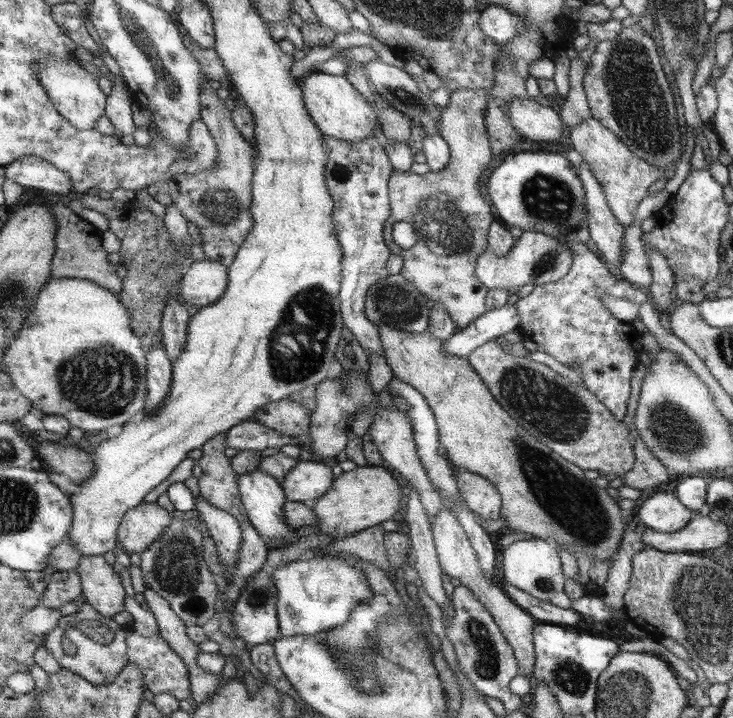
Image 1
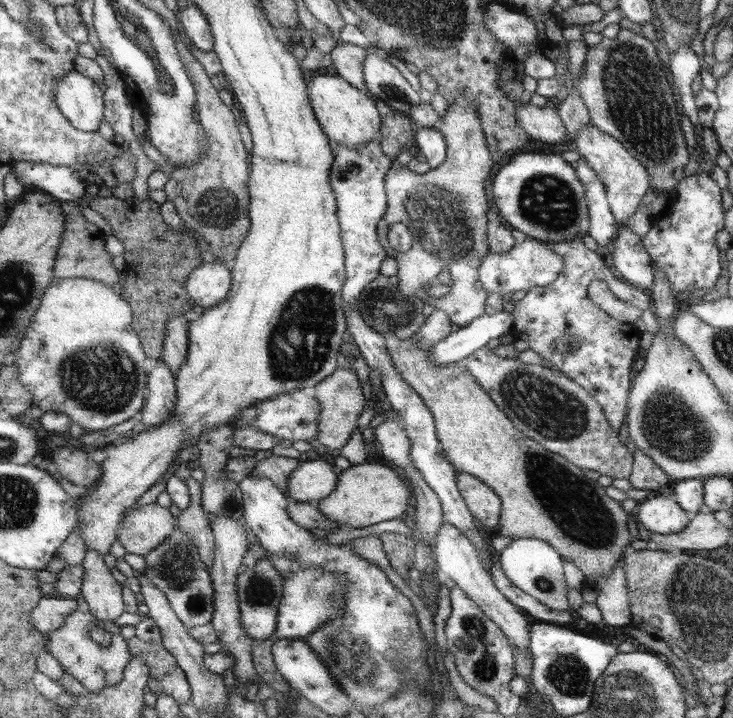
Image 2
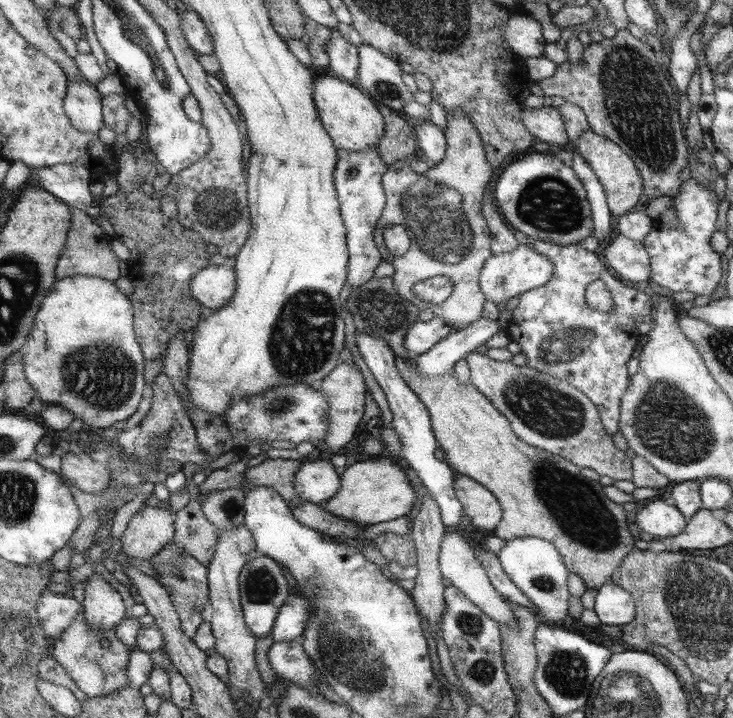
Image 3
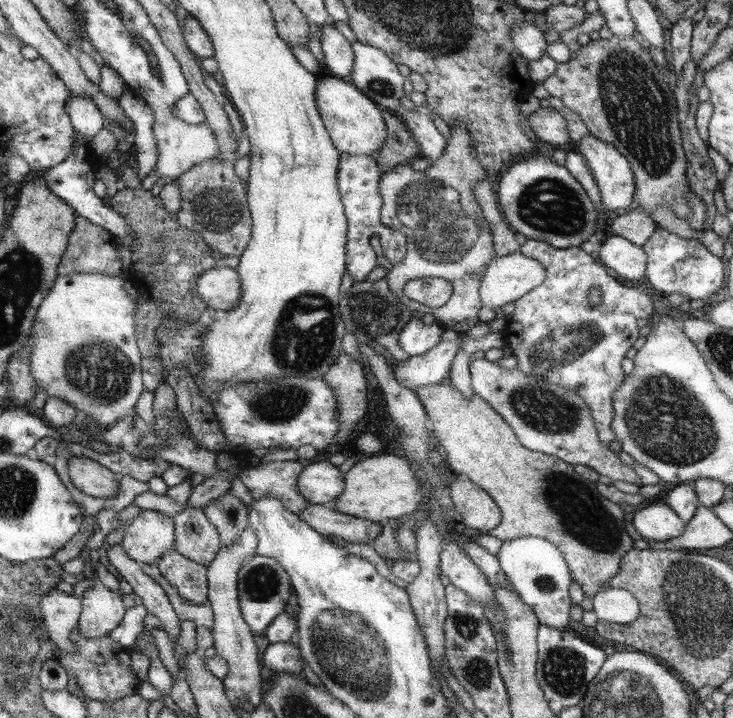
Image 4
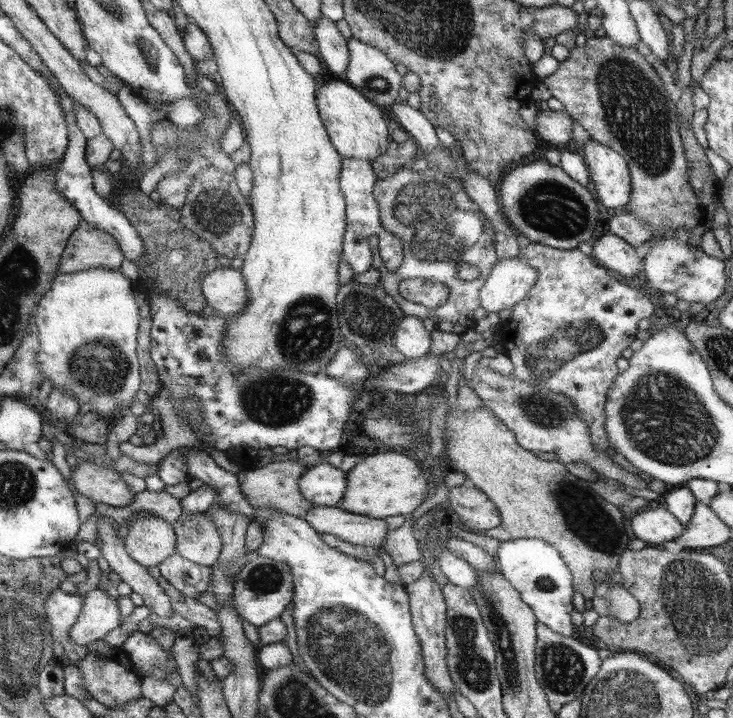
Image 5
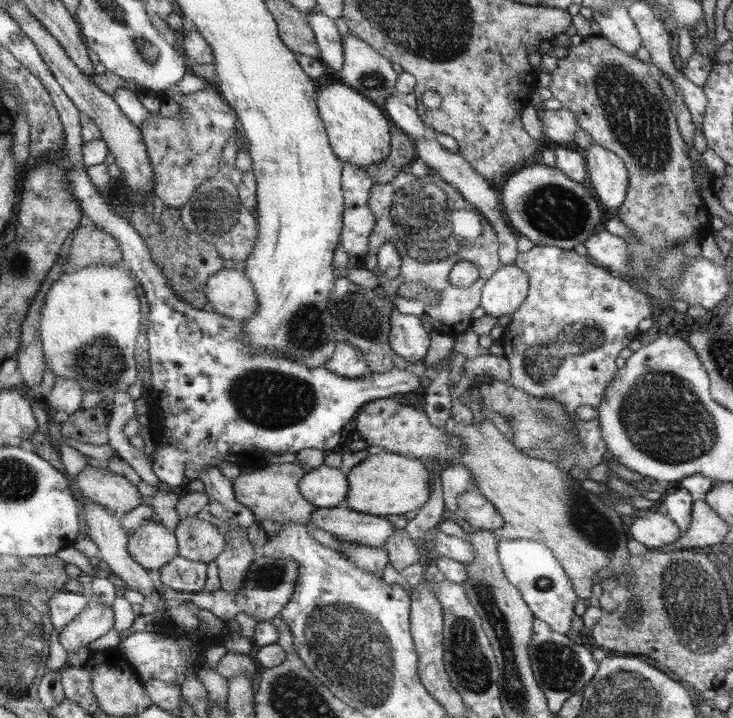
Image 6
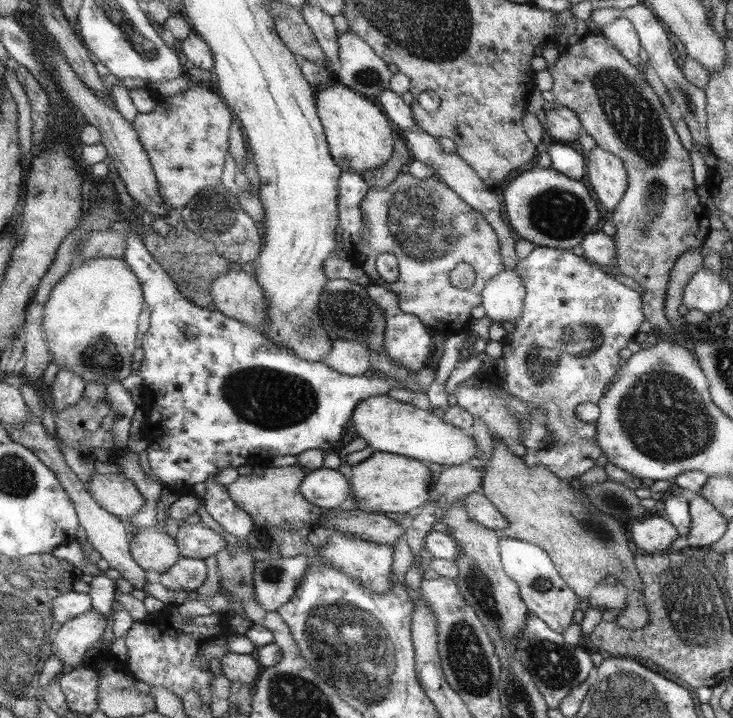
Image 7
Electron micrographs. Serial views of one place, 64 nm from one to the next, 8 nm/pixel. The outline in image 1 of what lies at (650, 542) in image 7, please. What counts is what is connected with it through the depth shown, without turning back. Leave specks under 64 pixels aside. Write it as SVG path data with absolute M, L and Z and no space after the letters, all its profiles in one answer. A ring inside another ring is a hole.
M657 492L651 498L643 500L635 516L647 526L657 532L677 532L685 528L693 520L693 510L679 502L677 494L673 492Z

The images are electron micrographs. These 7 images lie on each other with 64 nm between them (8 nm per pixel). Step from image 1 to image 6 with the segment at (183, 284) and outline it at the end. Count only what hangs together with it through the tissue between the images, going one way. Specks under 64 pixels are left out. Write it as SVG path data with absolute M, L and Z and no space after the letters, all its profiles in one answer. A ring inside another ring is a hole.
M223 268L205 280L205 296L213 312L235 322L251 318L257 310L255 288L247 274L239 270Z

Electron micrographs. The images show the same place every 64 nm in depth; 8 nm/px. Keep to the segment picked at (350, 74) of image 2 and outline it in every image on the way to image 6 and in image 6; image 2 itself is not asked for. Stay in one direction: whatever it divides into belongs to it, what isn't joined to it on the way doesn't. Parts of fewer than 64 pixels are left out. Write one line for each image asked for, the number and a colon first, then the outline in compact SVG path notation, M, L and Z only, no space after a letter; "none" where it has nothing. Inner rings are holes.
3: M331 30L331 40L325 48L323 62L335 74L337 80L345 80L347 84L357 86L357 70L359 70L359 50L355 44L349 44L337 30Z
4: M331 24L321 28L321 50L323 50L323 68L333 74L333 78L351 82L353 72L353 48L351 42Z
5: M321 18L313 22L313 34L315 42L319 46L319 58L325 64L325 68L331 72L333 78L345 80L347 64L349 64L349 48L347 38L335 28L335 22L329 18Z
6: M321 12L309 14L307 20L309 20L309 26L313 28L315 42L319 46L321 64L325 64L327 68L339 74L339 70L343 68L343 36L335 28L333 24L335 20L323 16Z

